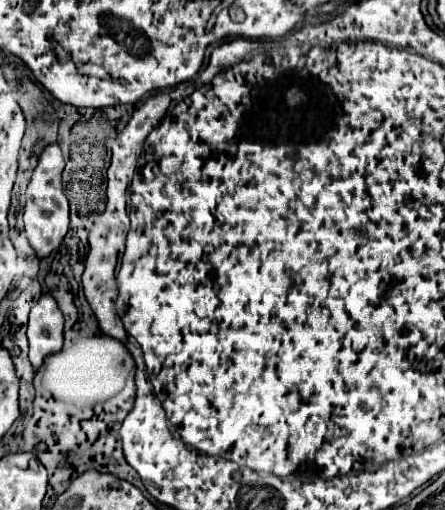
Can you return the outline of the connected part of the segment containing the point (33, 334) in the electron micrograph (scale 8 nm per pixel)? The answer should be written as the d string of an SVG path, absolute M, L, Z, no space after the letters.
M43 295L29 315L29 361L37 371L45 357L63 349L63 315L51 295Z

